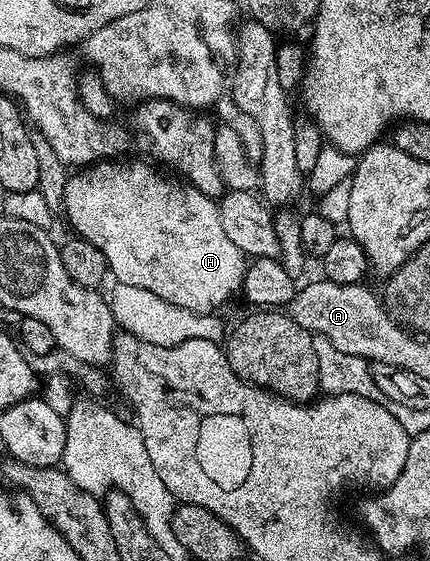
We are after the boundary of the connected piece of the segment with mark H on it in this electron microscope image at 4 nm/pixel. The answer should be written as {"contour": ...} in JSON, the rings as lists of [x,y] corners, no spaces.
{"contour":[[[106,159],[91,165],[78,168],[76,172],[70,176],[67,187],[65,188],[65,204],[64,212],[69,212],[69,221],[74,225],[76,236],[87,239],[91,243],[95,243],[95,247],[99,247],[99,251],[103,251],[103,255],[109,264],[109,272],[116,278],[120,284],[131,289],[146,289],[155,295],[159,295],[159,299],[167,299],[167,303],[176,305],[179,309],[190,309],[192,313],[204,313],[206,315],[217,311],[217,308],[228,299],[232,293],[236,294],[241,288],[243,279],[245,278],[245,266],[247,258],[244,253],[239,251],[239,247],[235,247],[235,243],[231,243],[231,239],[223,231],[223,219],[219,219],[219,211],[217,210],[218,202],[212,197],[203,195],[203,191],[199,191],[193,185],[186,183],[181,179],[174,179],[172,176],[164,177],[160,173],[160,168],[152,169],[149,165],[144,165],[141,161],[121,161],[125,159]]]}

